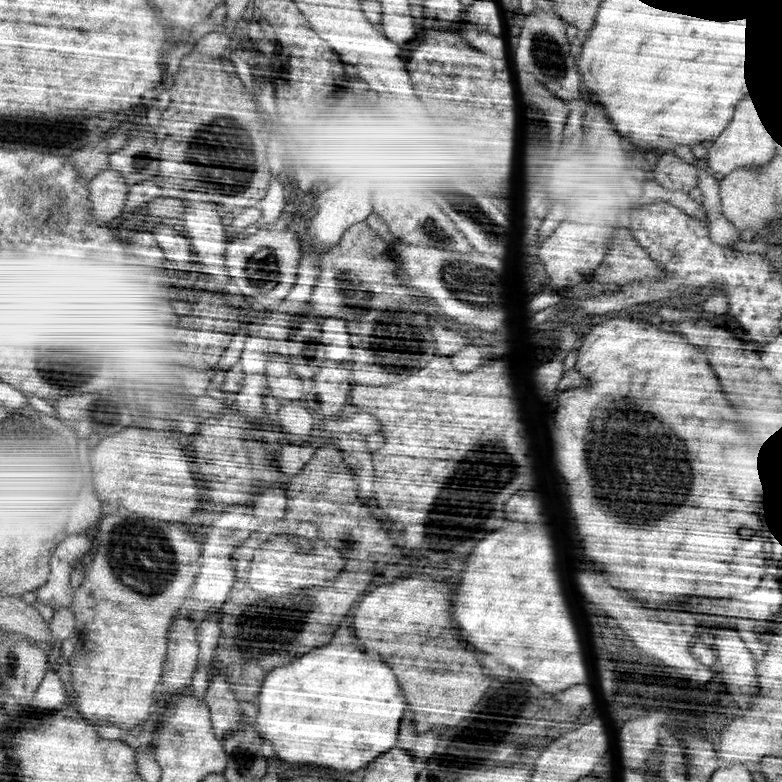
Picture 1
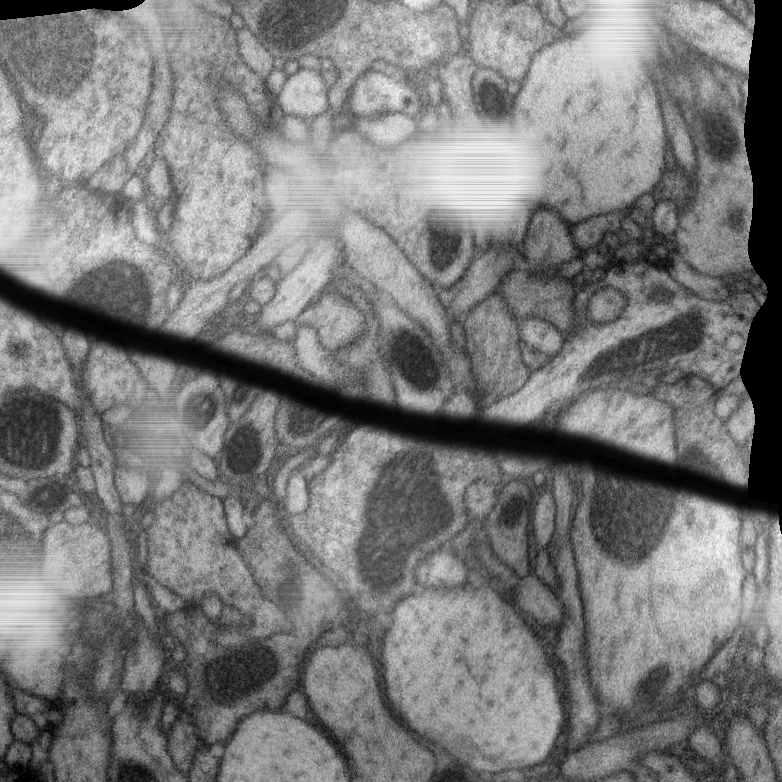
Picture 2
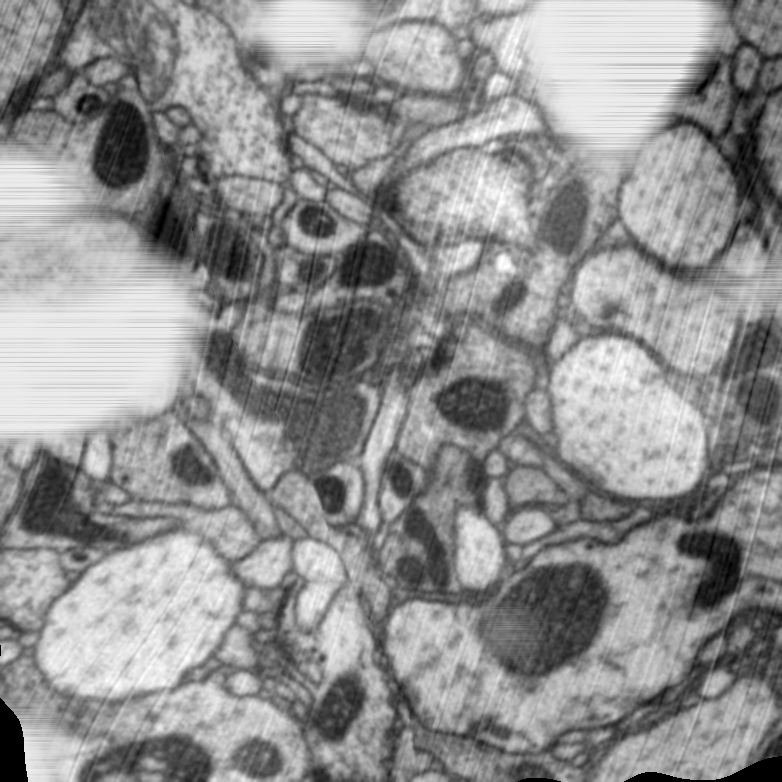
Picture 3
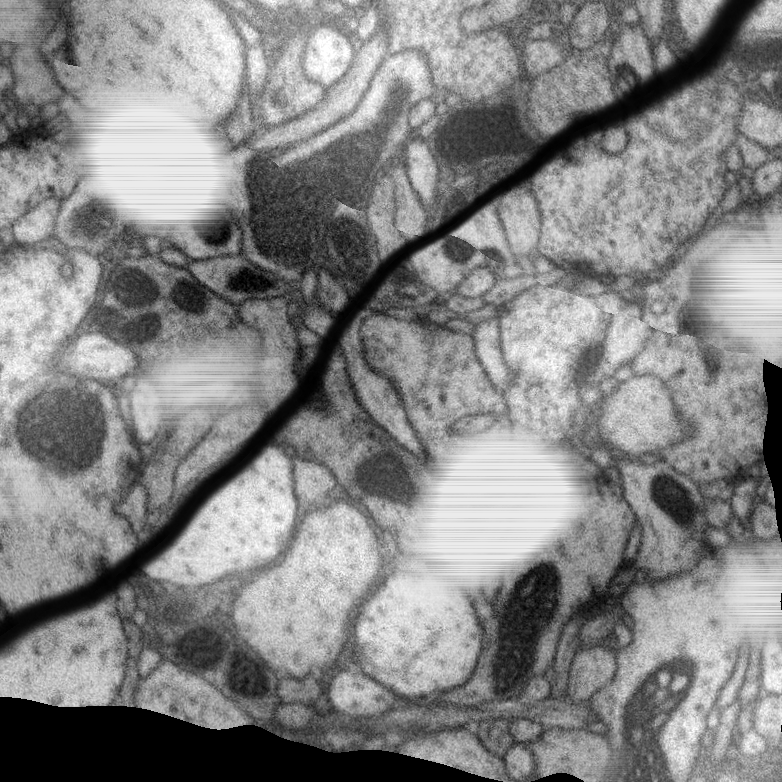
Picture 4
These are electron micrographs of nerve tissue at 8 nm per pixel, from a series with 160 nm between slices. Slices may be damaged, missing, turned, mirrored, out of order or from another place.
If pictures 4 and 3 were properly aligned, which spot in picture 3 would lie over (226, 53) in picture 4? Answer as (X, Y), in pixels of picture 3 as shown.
(157, 523)

